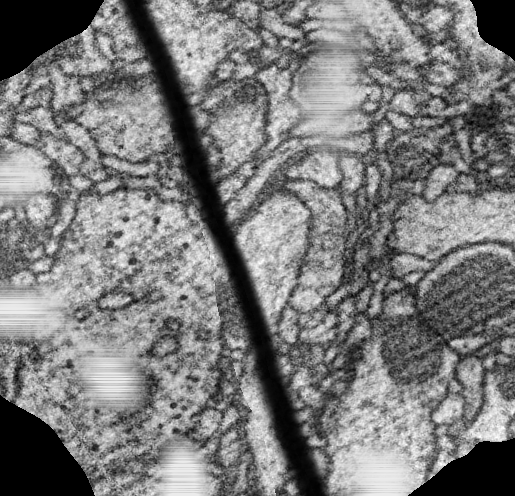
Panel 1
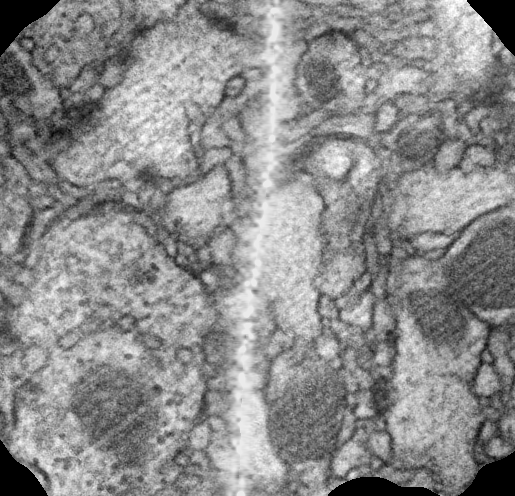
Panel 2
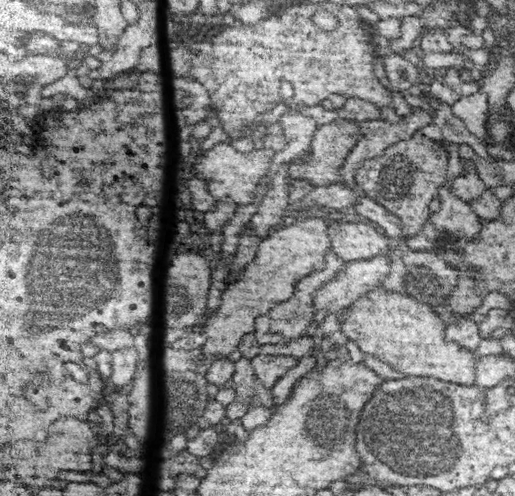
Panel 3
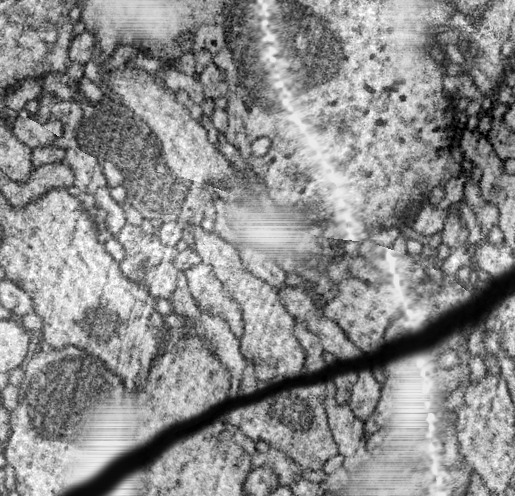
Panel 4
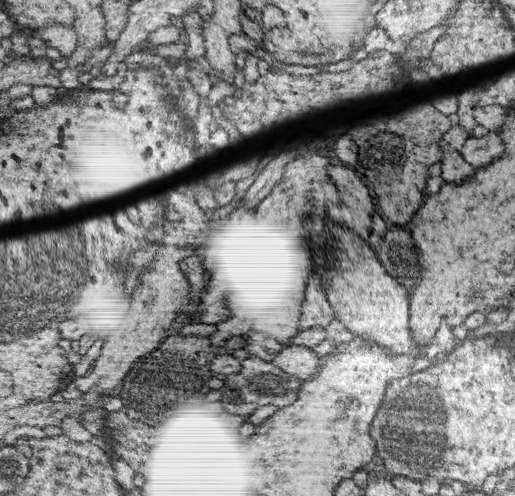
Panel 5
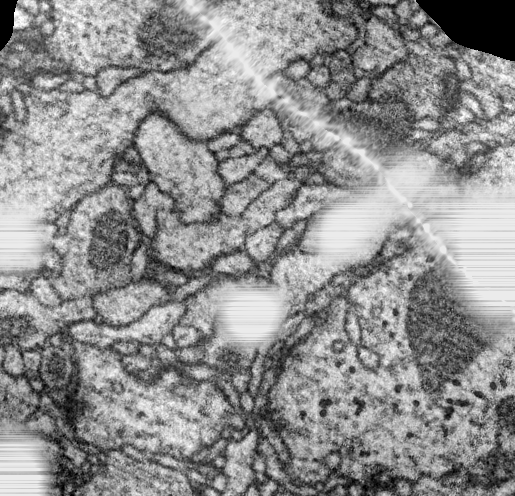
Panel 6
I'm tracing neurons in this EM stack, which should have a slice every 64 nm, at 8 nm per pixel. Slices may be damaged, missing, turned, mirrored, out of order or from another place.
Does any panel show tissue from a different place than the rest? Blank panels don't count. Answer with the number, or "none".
none

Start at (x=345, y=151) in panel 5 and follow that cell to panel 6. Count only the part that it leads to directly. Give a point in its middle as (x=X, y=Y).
(x=138, y=263)

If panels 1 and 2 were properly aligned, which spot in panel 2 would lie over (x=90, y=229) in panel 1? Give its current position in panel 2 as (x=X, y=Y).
(x=61, y=258)

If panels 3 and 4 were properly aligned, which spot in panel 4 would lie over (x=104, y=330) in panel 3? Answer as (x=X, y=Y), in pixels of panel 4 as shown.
(x=218, y=78)

